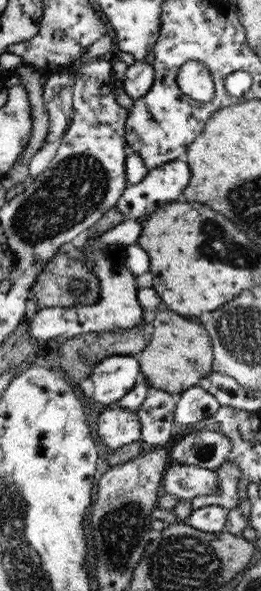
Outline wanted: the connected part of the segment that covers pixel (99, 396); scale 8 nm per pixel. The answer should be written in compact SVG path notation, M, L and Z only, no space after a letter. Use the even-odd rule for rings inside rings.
M111 355L95 365L90 374L92 397L103 406L115 406L142 377L139 361L134 355Z

